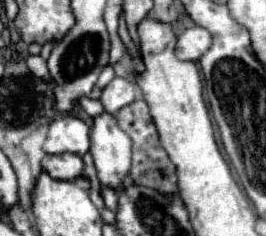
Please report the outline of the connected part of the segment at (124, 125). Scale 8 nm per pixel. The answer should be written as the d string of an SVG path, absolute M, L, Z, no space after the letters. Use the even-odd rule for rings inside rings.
M136 100L128 106L124 106L120 112L114 114L120 130L124 130L132 140L132 170L130 178L136 186L146 186L152 190L158 190L166 196L178 196L178 178L176 178L176 166L170 162L166 150L160 146L158 130L154 126L154 120L150 116L148 104L144 100Z

